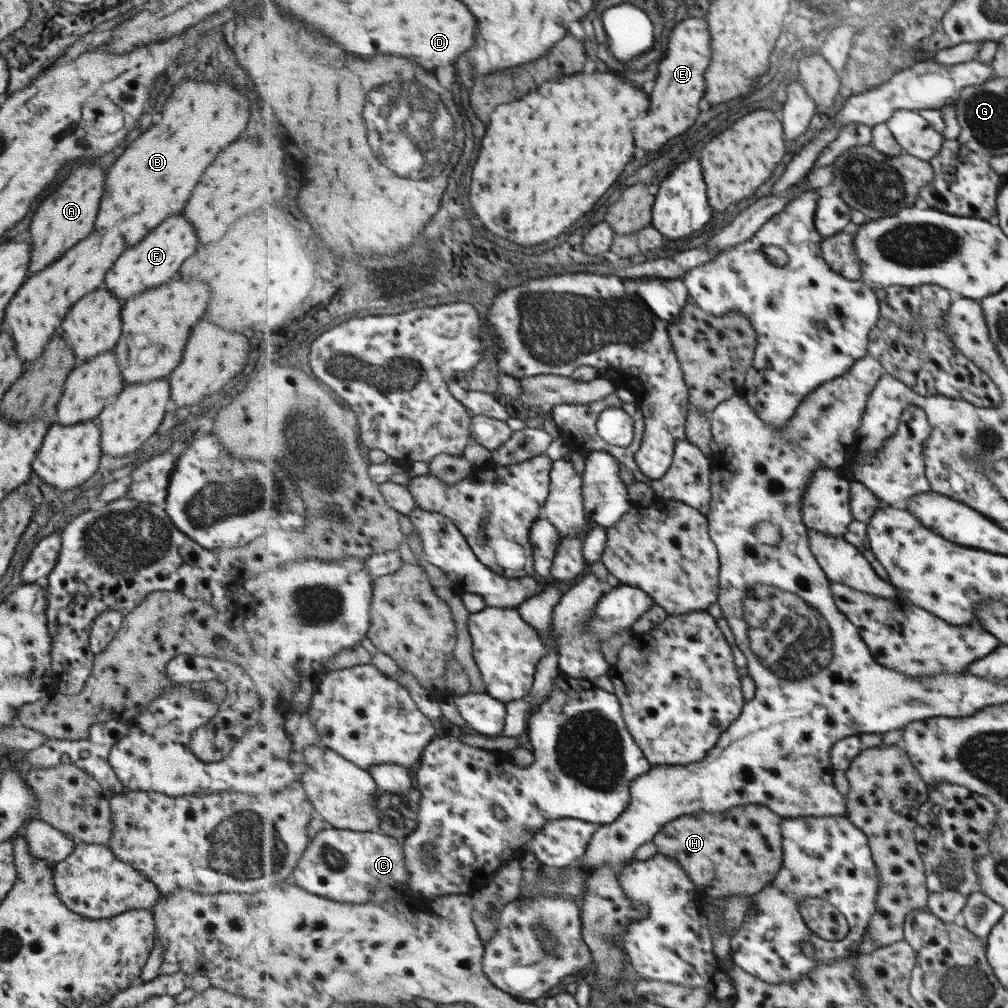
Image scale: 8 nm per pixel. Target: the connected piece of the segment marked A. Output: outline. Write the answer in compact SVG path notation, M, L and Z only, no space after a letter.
M77 162L75 166L71 166L71 170L59 182L59 186L37 206L29 226L31 258L28 262L27 276L51 264L53 258L59 258L67 248L71 248L91 232L99 198L103 192L103 176L105 168L101 166L101 162Z

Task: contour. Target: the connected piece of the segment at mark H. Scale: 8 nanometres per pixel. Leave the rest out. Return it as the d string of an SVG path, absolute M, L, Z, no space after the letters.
M751 804L734 806L722 813L711 813L702 810L699 813L687 814L669 822L655 838L657 852L679 861L689 873L695 884L705 892L708 899L719 900L732 894L754 895L760 893L775 880L782 869L784 861L782 820L768 806Z

